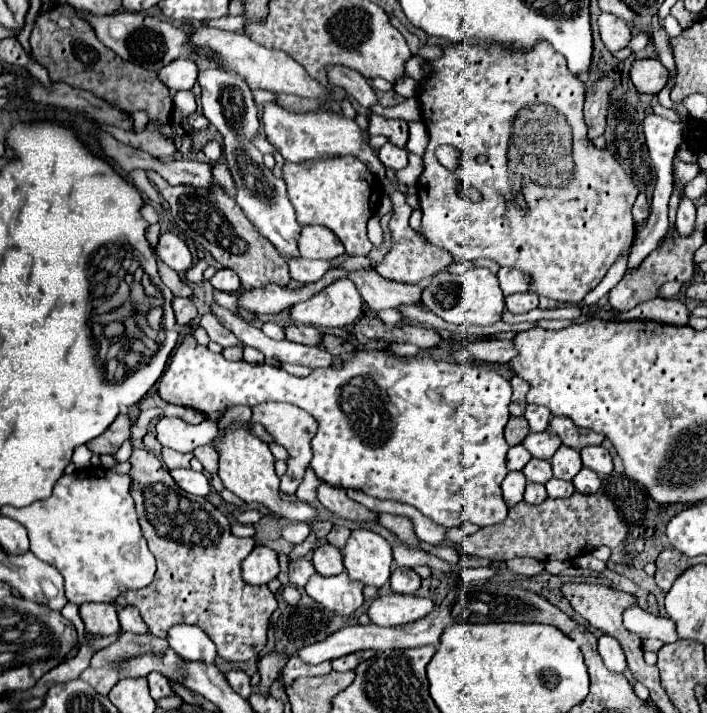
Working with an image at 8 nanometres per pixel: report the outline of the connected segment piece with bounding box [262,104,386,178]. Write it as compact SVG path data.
M268 104L264 108L264 132L270 144L276 146L276 150L284 156L286 162L306 162L306 160L318 160L318 158L334 158L334 156L356 156L358 160L362 160L378 178L386 176L384 174L384 166L378 160L378 156L374 154L372 146L364 142L366 134L362 132L362 128L346 116L340 116L338 112L328 112L322 110L318 114L294 114L294 112L286 112L280 106L272 106Z

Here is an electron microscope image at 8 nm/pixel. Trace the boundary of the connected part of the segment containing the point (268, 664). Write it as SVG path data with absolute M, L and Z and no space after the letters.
M268 652L268 654L258 658L258 672L260 672L260 678L262 678L262 682L256 688L258 692L268 692L270 684L278 678L278 674L284 668L286 660L288 660L288 656L278 654L278 652Z

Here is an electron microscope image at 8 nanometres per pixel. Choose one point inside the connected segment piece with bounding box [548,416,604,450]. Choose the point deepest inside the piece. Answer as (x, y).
(570, 434)

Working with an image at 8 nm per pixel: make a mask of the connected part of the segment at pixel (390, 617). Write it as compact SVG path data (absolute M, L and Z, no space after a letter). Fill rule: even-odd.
M390 594L380 596L368 608L368 616L376 626L400 626L410 624L434 610L434 602L420 596Z

